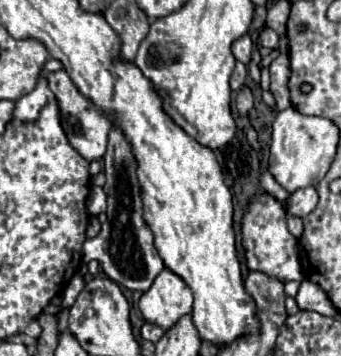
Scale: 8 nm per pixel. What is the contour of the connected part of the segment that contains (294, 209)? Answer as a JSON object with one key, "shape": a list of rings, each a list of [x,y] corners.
{"shape":[[[309,186],[309,188],[303,188],[303,190],[297,190],[295,194],[289,196],[289,210],[291,214],[295,216],[307,216],[309,212],[315,210],[319,202],[319,194],[317,194],[317,188]]]}

